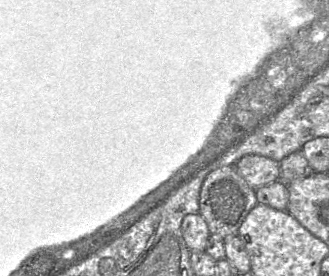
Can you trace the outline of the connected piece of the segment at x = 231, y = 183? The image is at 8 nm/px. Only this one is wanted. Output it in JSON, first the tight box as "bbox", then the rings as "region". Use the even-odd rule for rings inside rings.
{"bbox":[199,166,257,239],"region":[[[223,166],[205,177],[199,196],[199,214],[206,221],[210,235],[224,239],[238,235],[245,217],[257,203],[255,191],[238,173],[237,166]]]}

